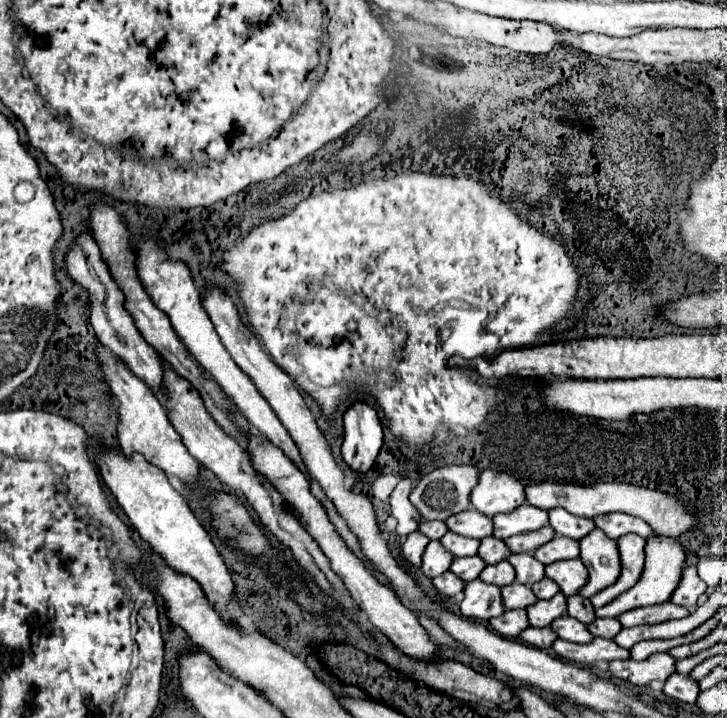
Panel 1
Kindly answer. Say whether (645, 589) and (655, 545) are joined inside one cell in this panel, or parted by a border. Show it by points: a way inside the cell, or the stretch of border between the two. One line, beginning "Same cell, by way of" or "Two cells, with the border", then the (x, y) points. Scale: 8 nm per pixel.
Same cell, by way of (654, 567)

